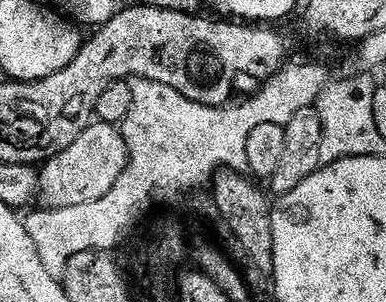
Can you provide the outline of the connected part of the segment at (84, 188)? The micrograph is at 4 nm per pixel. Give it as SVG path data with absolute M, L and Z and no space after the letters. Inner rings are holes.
M95 121L88 130L80 133L68 149L53 155L40 167L40 199L47 208L88 205L100 201L112 185L126 171L128 156L121 130L113 123Z

